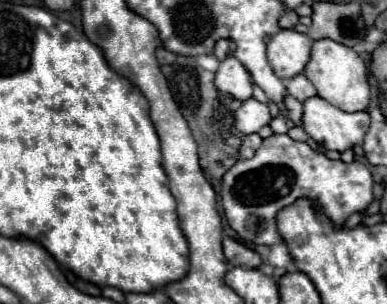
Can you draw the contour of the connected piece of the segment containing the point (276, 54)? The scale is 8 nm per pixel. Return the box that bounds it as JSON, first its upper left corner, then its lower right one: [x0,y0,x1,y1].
[267,30,313,78]

